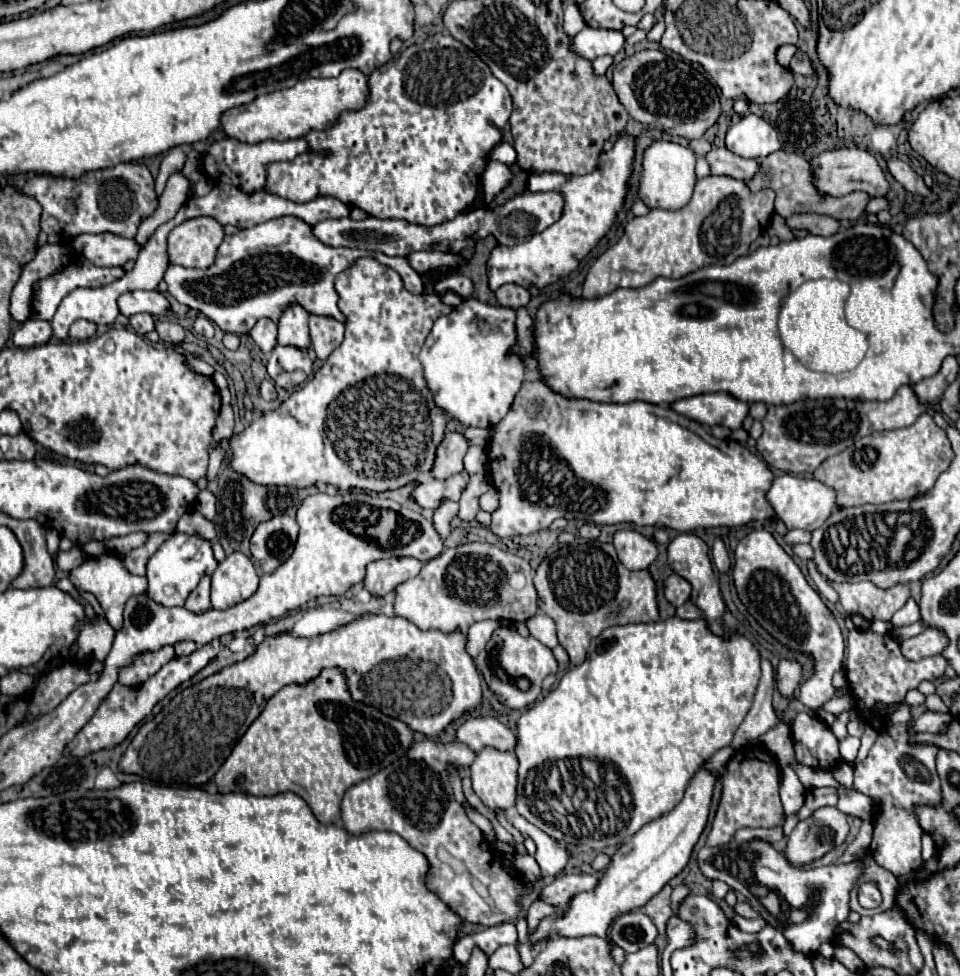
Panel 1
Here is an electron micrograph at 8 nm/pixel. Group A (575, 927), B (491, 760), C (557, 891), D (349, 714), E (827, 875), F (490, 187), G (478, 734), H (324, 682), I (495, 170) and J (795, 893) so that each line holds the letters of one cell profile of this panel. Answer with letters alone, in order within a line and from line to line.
A
B
C
D H
E J
F I
G

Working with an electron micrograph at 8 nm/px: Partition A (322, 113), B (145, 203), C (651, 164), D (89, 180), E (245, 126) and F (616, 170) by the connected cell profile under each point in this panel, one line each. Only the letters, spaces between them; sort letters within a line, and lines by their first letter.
A E
B D
C
F

